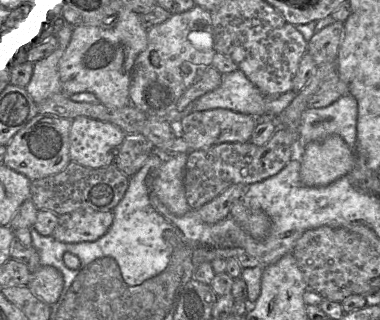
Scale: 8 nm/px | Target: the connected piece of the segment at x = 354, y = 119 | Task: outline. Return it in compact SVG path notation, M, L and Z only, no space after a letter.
M346 94L323 108L306 108L299 122L299 141L303 150L312 141L339 135L353 148L357 146L358 102Z

